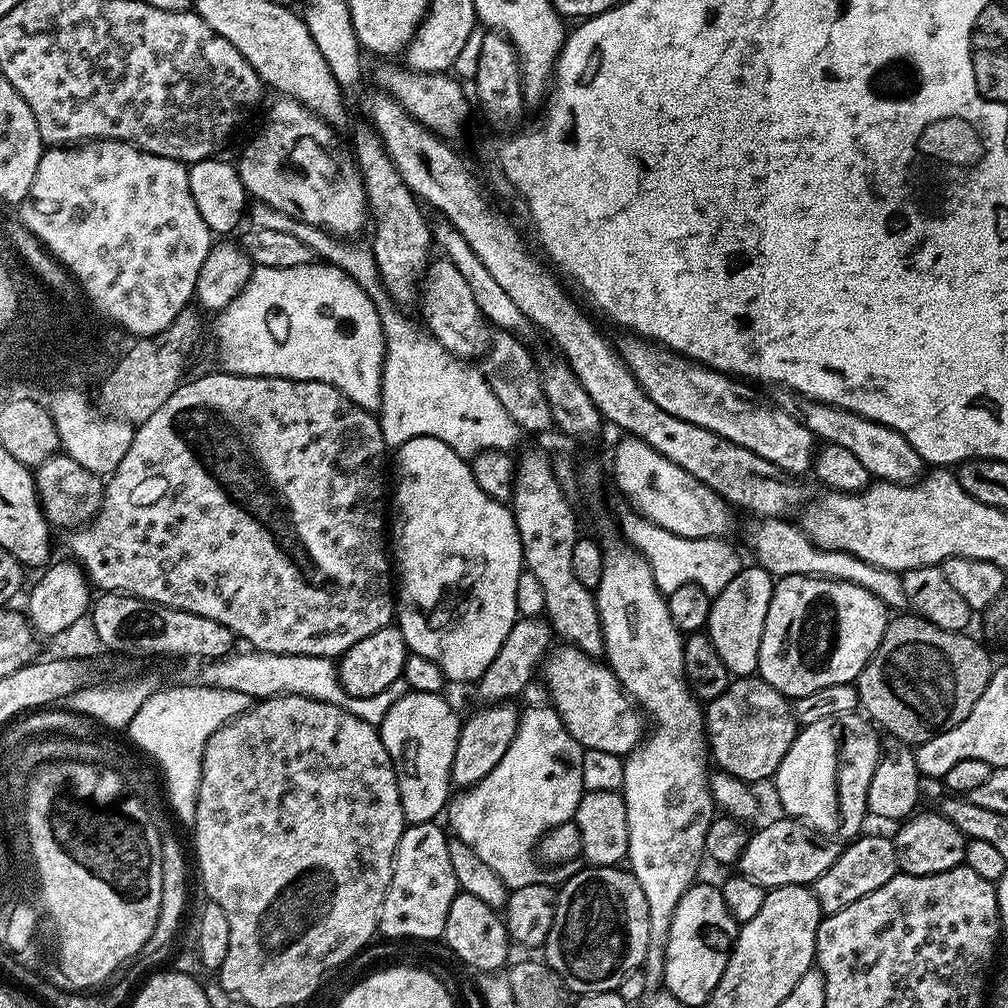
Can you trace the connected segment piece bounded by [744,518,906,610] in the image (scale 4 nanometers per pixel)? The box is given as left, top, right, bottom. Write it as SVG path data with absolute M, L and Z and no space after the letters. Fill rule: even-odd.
M752 518L744 528L744 540L750 551L756 555L755 563L769 572L774 578L781 576L817 576L827 580L854 582L854 586L862 586L862 590L870 590L889 609L900 610L906 601L901 573L882 570L878 566L870 566L870 562L862 562L854 554L846 554L842 550L826 550L810 539L804 529L784 518Z

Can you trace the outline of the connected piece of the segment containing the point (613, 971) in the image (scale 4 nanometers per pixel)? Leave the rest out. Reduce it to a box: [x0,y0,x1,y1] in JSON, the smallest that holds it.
[542,866,650,993]

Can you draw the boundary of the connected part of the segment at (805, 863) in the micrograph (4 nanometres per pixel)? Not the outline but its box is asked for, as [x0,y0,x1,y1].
[736,816,842,889]

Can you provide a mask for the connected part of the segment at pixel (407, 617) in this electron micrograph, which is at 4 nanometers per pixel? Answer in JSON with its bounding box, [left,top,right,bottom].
[390,438,525,684]

